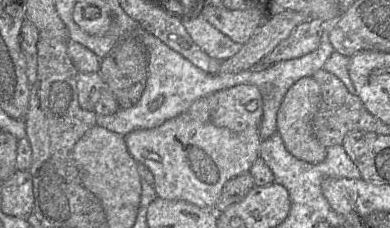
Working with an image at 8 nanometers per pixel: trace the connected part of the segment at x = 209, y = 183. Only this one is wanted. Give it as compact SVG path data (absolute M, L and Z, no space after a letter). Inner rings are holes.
M187 112L179 114L178 116L165 121L158 127L152 129L138 129L134 130L127 135L124 136L125 144L130 156L137 162L141 163L146 166L154 176L153 188L156 192L158 198L165 199L165 200L172 200L172 201L185 201L191 203L199 208L202 209L214 209L217 199L221 193L221 190L224 184L243 173L249 173L249 170L255 160L259 157L259 149L260 149L260 136L258 132L258 128L248 128L242 133L233 132L227 128L216 127L211 122L200 122L198 120L192 119ZM149 151L154 151L159 155L159 161L151 160L147 158L147 153Z

